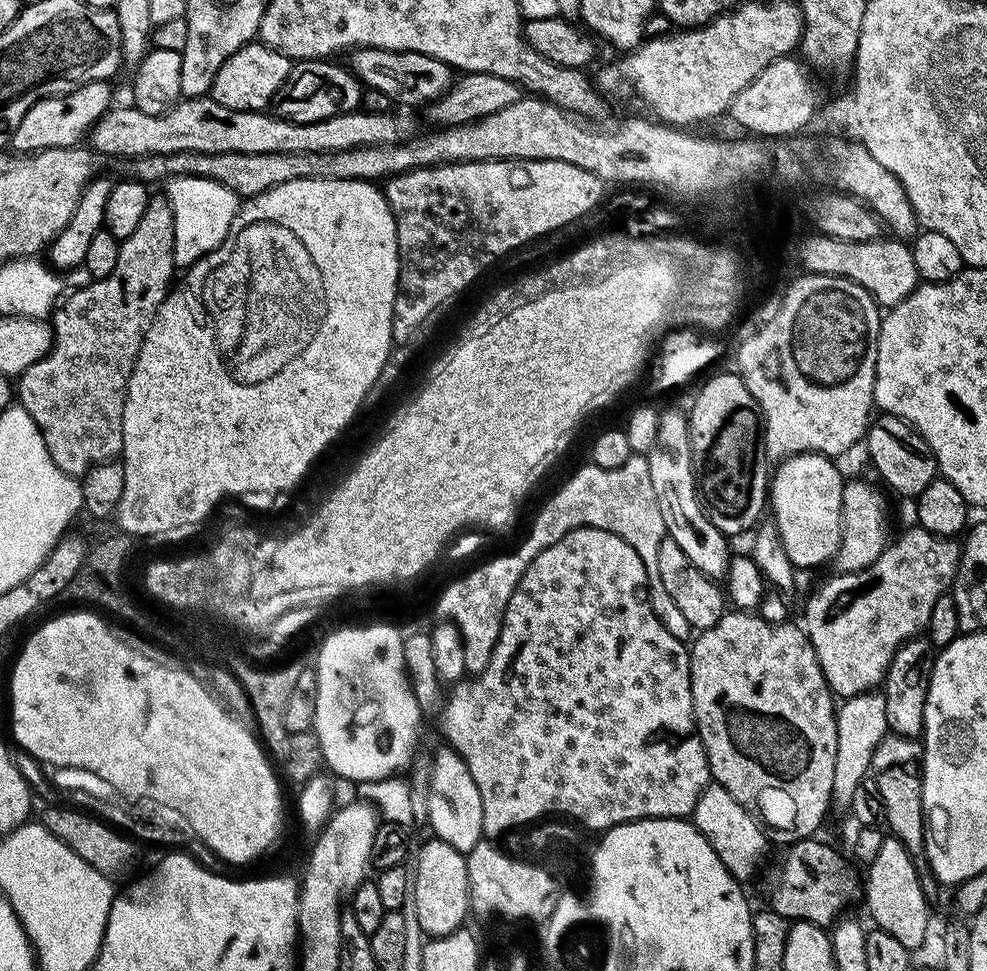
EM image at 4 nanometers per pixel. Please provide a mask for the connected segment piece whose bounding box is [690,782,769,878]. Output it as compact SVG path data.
M710 782L706 790L702 790L702 798L698 798L698 806L693 810L690 820L708 839L714 854L718 854L731 876L745 878L744 876L755 874L756 867L768 848L769 837L758 823L757 817L747 812L734 798L730 798L730 794L721 784Z

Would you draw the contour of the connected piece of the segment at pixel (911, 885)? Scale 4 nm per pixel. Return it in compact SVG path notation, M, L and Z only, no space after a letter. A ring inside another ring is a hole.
M886 838L882 842L881 849L878 850L878 858L874 858L874 862L867 865L866 872L868 872L868 877L865 875L862 880L862 896L863 899L868 899L868 912L872 915L873 922L876 923L873 925L879 931L898 938L902 946L916 950L916 947L928 936L928 908L930 908L930 902L922 894L920 868L917 861L906 850L906 846L902 846L900 840Z

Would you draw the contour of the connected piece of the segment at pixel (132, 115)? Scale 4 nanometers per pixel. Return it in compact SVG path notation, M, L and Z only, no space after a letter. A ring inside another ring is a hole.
M208 96L181 99L162 114L146 114L135 106L113 106L90 133L90 144L101 157L149 156L150 154L318 154L330 150L350 150L375 144L397 144L413 135L412 124L391 111L368 113L363 110L343 112L322 122L286 122L267 111L226 110Z

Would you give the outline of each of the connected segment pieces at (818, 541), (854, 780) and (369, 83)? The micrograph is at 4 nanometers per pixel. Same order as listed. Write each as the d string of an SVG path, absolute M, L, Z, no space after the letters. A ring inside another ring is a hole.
M800 452L796 456L790 456L779 461L780 464L775 465L774 471L770 476L770 516L772 512L771 519L778 526L778 534L782 538L782 546L786 546L786 554L790 554L790 562L797 569L800 568L816 568L819 564L824 564L833 559L836 555L836 551L838 550L838 546L840 545L840 539L842 538L842 530L844 527L842 526L842 490L844 489L844 485L846 483L845 477L840 477L840 472L835 468L833 461L829 459L827 456L820 456L816 452Z
M873 690L857 696L847 697L836 709L836 725L838 726L838 754L834 757L834 790L833 805L838 809L847 809L854 798L854 790L866 779L872 770L874 750L878 750L878 742L889 735L886 722L886 698L883 691Z
M358 48L351 53L351 56L350 70L360 79L361 85L364 88L380 90L396 106L405 104L408 108L423 109L442 94L446 94L454 83L454 70L446 62L426 54Z

